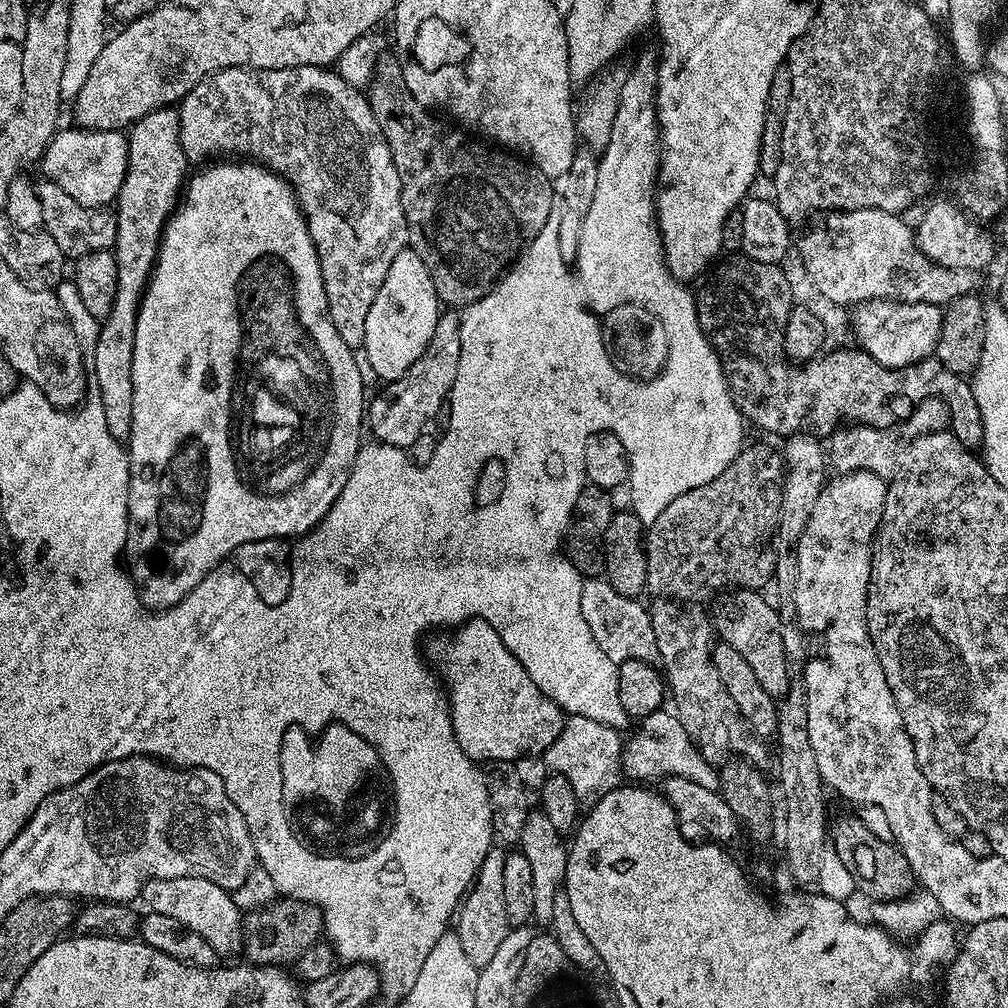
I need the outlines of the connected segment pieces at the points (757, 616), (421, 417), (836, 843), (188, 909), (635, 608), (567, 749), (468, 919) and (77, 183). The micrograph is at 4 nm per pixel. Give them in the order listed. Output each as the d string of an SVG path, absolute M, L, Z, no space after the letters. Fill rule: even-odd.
M732 590L721 595L719 600L714 619L715 635L742 654L767 694L774 698L788 695L790 665L783 652L782 625L777 609L769 603L767 595L756 590Z
M441 311L438 326L430 337L430 346L422 350L422 358L402 374L402 378L387 381L375 393L376 397L366 404L366 428L372 431L377 441L395 448L409 450L418 436L426 432L428 423L436 415L445 411L449 403L454 378L458 378L458 368L462 358L462 334L460 333L460 312Z
M859 815L844 816L836 825L831 825L830 848L850 872L850 877L856 883L855 891L860 896L869 896L869 901L903 900L917 883L916 875L912 873L912 867L904 853L892 840L880 840L872 834Z
M187 876L186 878L154 878L142 886L139 899L144 900L144 908L149 912L167 914L182 922L194 934L202 934L210 946L214 946L217 957L224 958L231 952L239 953L244 938L244 922L238 906L234 906L232 894L222 886L214 886L206 878Z
M588 578L580 586L580 613L594 634L594 642L602 646L602 654L620 665L623 660L641 660L656 664L660 659L658 642L654 638L652 614L640 605L639 599L618 594L607 578Z
M581 715L568 716L561 734L542 754L542 761L549 773L567 778L575 796L582 802L592 802L619 787L623 741L619 729L606 727Z
M493 846L486 854L486 858L476 871L476 878L472 882L470 891L465 895L458 908L458 919L454 924L454 931L461 939L462 949L474 962L476 969L486 966L506 938L509 927L506 922L506 906L502 902L502 862L506 852L503 847ZM460 920L460 921L459 921Z
M79 126L71 127L57 131L49 142L42 157L42 165L44 164L43 175L51 178L62 190L66 190L66 194L70 194L70 198L74 198L74 202L82 202L82 206L103 208L111 205L117 194L120 193L120 187L126 178L126 170L128 169L127 135L120 130L115 132L94 132Z

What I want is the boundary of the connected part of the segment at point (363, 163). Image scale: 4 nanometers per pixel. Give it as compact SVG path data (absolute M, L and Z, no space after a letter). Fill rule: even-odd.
M314 64L297 68L221 68L219 72L214 72L202 82L198 82L198 86L194 86L194 90L188 92L184 99L179 101L178 111L180 145L189 161L208 162L213 158L247 158L257 164L263 164L271 172L277 172L288 181L288 185L296 193L296 201L300 203L300 212L308 221L310 238L316 247L316 257L322 270L323 291L328 299L326 309L334 322L334 330L338 330L342 342L346 342L348 348L363 348L366 314L370 314L370 305L374 303L374 298L378 298L378 290L382 290L382 282L386 282L386 273L390 271L394 258L398 258L402 249L409 247L408 223L406 214L402 210L398 170L392 161L390 146L378 126L378 118L374 118L374 110L368 104L367 95L361 89L350 86L350 82L343 80L339 72Z

